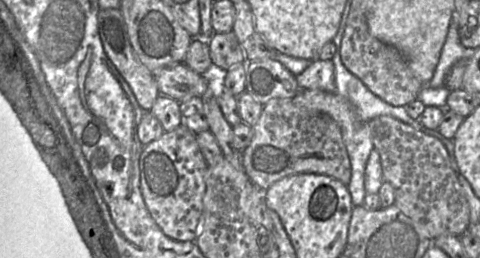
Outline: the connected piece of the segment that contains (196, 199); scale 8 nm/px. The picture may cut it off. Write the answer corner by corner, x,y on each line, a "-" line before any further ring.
183,126
164,131
160,138
143,147
139,168
142,197
162,232
176,241
195,241
201,225
208,168
196,134

